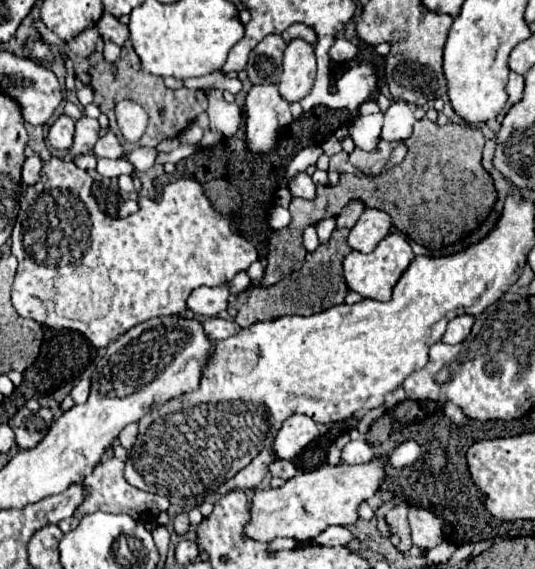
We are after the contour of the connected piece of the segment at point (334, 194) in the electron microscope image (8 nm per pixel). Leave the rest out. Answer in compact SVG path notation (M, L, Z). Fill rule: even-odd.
M423 118L415 122L413 136L405 140L405 144L409 148L405 162L385 170L383 174L377 176L341 174L341 180L335 188L319 186L315 200L293 198L289 204L293 220L287 228L271 234L265 276L259 286L263 288L273 286L287 274L299 270L307 254L301 238L305 226L317 224L321 218L327 216L337 216L341 208L351 200L363 200L367 208L387 212L393 224L403 234L407 234L411 240L427 248L451 246L465 234L481 226L481 222L491 214L497 202L493 178L481 166L481 150L483 150L481 130L469 124L449 122L445 126L439 126L437 136L437 124Z

